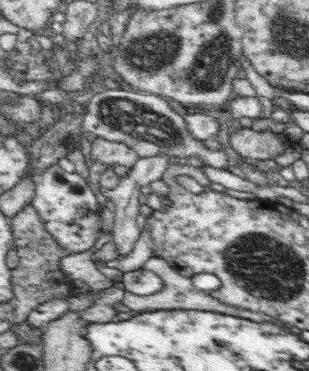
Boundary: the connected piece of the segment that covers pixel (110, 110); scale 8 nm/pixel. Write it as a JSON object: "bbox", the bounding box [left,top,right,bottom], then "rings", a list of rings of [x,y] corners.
{"bbox":[82,87,228,169],"rings":[[[117,87],[108,89],[110,97],[100,97],[94,94],[83,115],[82,128],[86,133],[96,137],[124,143],[131,147],[139,158],[154,157],[165,153],[169,157],[198,157],[204,166],[210,165],[218,169],[228,167],[228,155],[222,150],[212,150],[202,141],[190,136],[187,129],[184,112],[167,99],[140,91],[123,90]]]}

